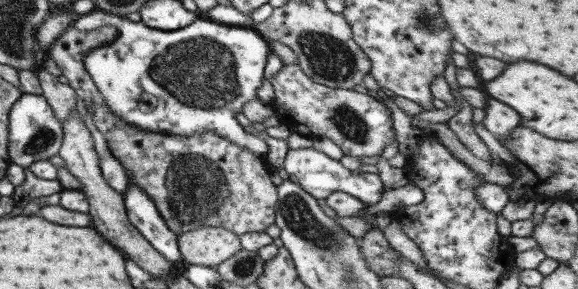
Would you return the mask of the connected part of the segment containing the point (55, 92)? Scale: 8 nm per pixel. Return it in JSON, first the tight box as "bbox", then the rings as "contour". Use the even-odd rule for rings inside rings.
{"bbox":[37,69,76,124],"contour":[[[44,69],[37,73],[37,81],[41,88],[41,95],[62,124],[76,106],[74,89],[66,83],[60,83],[57,76],[53,76]]]}

